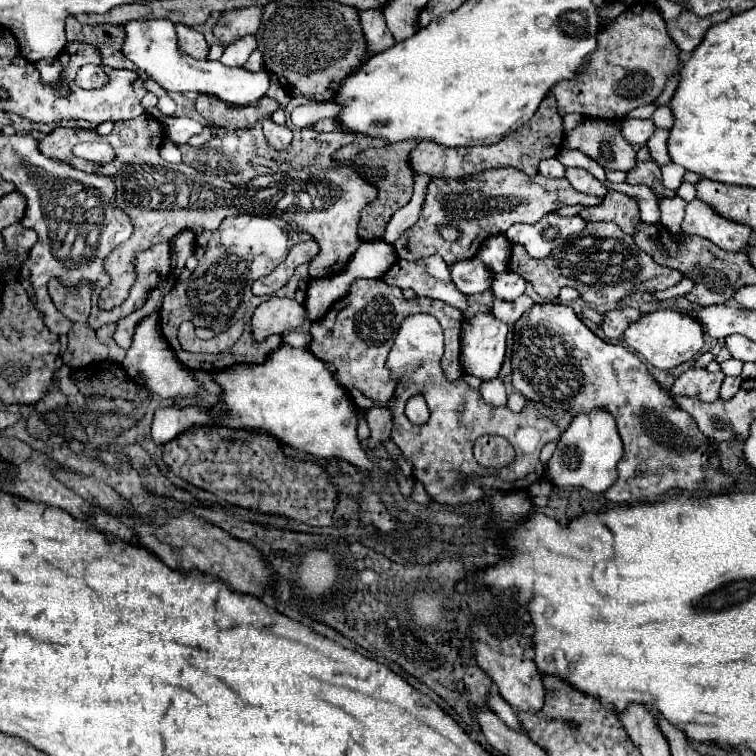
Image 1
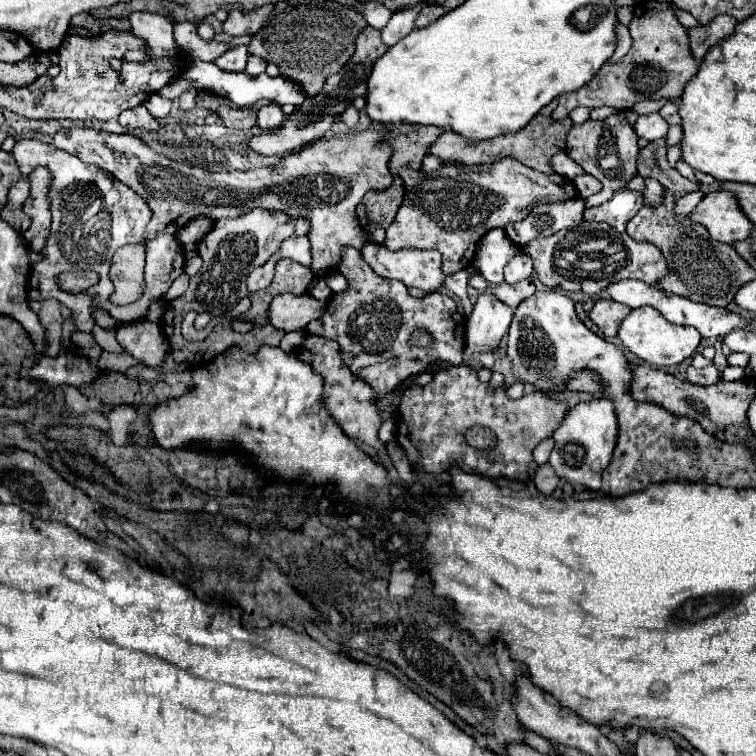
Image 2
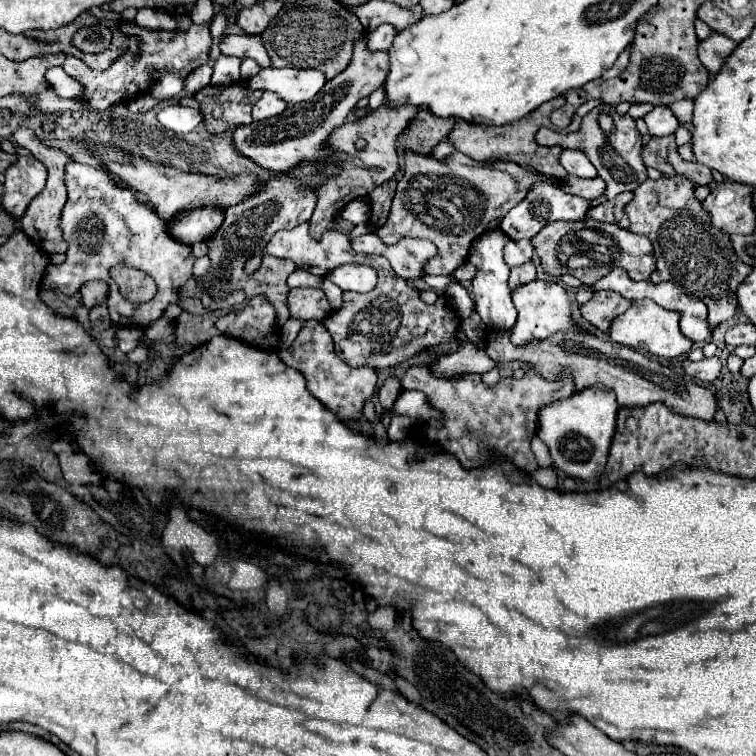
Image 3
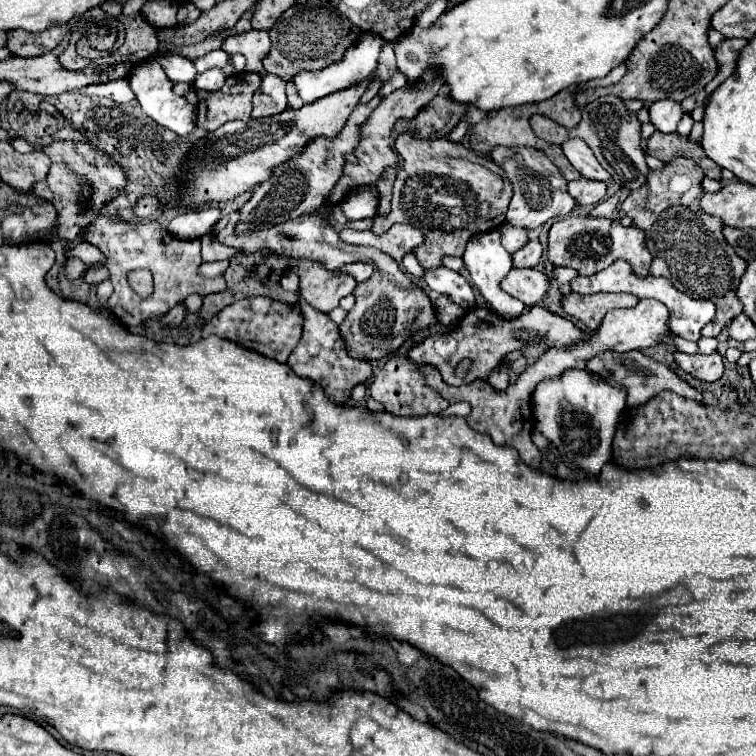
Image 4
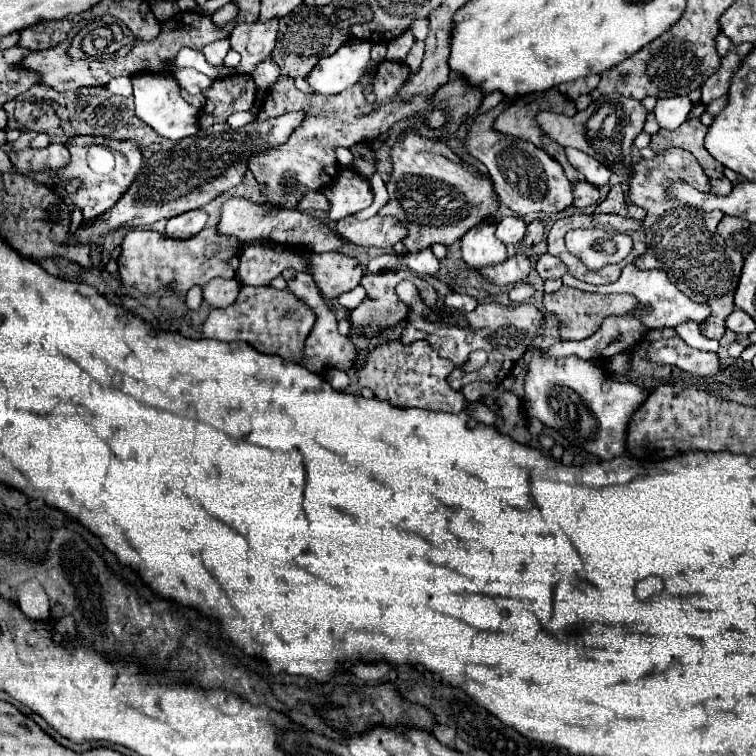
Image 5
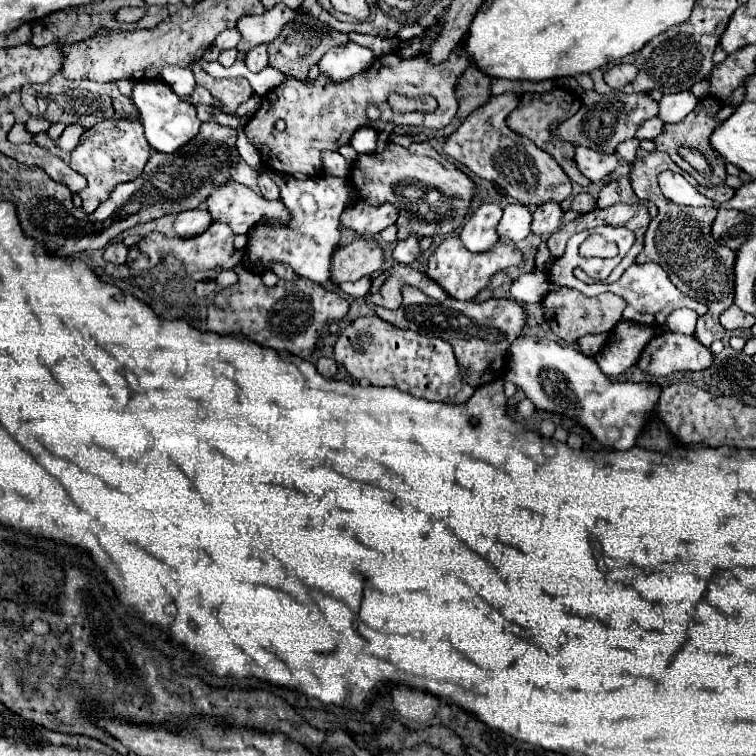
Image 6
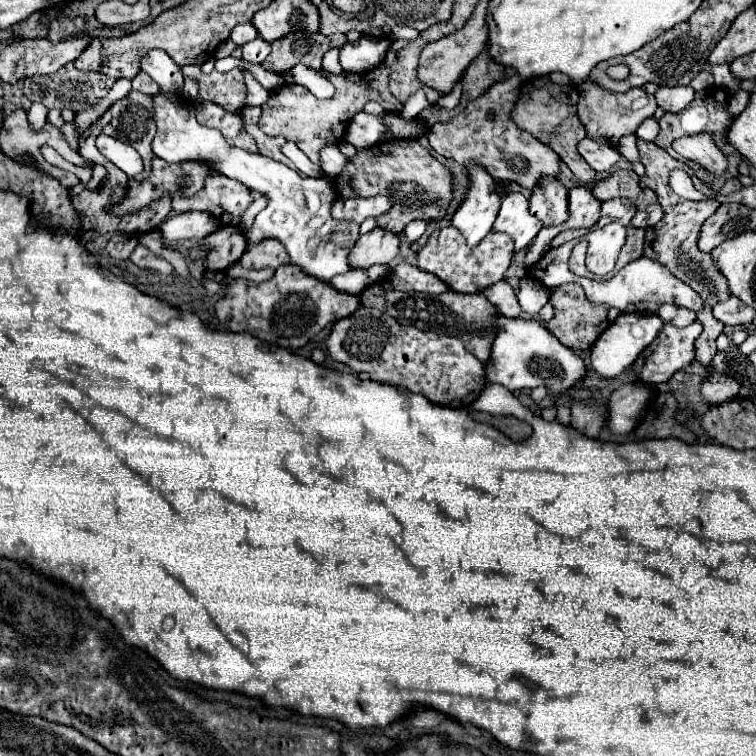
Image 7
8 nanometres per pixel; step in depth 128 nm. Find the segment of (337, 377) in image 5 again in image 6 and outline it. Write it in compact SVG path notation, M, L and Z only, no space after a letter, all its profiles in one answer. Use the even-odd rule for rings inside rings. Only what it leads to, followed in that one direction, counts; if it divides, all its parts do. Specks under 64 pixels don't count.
M320 358L318 364L316 364L316 368L318 368L318 372L324 378L334 378L336 372L338 372L338 364L334 360L330 360L330 358Z

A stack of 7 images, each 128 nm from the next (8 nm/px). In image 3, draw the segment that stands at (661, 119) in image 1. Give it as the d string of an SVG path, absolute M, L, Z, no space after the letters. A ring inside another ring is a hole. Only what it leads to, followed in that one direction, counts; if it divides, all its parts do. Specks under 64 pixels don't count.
M692 100L674 102L674 104L670 104L668 108L674 112L674 116L678 118L678 122L680 122L680 124L690 122L690 118L692 118Z

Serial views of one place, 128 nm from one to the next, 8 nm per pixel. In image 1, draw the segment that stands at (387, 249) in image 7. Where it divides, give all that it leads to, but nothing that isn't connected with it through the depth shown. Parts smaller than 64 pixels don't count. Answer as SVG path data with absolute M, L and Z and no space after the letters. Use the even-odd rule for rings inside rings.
M268 298L252 316L252 336L256 342L266 340L272 334L286 334L300 328L306 322L306 308L296 300Z

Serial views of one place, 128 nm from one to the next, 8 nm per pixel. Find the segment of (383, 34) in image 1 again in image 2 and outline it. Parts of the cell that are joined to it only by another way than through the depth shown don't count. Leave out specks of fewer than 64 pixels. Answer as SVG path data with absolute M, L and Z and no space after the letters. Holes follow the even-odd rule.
M368 26L364 28L364 32L360 32L358 40L356 40L356 52L352 56L352 60L348 60L348 64L334 76L330 76L324 84L324 92L320 96L314 98L306 98L306 102L302 104L300 110L292 112L290 116L286 116L284 126L276 128L276 130L268 130L262 136L256 136L250 140L250 146L260 152L260 154L284 154L290 150L296 150L316 138L320 138L324 132L330 130L332 122L340 116L340 112L346 110L346 106L352 102L352 98L356 96L366 96L366 86L368 86L368 76L372 70L372 64L376 58L380 58L384 52L388 50L388 46L382 42L380 38L380 30Z

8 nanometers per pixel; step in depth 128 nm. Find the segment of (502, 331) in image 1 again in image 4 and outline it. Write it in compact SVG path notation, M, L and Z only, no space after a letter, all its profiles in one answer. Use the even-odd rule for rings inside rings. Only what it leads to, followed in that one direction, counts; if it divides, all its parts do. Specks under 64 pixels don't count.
M492 230L492 232L484 232L480 236L474 236L464 252L464 264L470 272L472 284L478 288L478 292L482 294L482 298L486 300L488 308L496 314L500 314L506 320L512 320L516 316L520 316L524 312L524 304L520 304L520 300L508 296L502 288L500 282L509 273L512 268L512 255L509 254L501 244L502 234L500 230Z

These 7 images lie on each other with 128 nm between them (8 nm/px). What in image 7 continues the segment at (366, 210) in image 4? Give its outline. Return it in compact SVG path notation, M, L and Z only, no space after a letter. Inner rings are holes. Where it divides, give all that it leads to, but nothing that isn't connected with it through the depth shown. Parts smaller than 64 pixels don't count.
M159 92L153 96L151 112L157 127L152 141L152 150L156 157L168 162L210 162L212 170L240 180L250 190L258 190L270 198L268 208L254 218L254 224L246 232L248 244L258 244L266 238L282 242L290 256L290 264L296 264L302 272L322 282L330 282L336 274L344 274L350 270L348 252L360 234L356 224L332 218L330 208L338 194L330 178L302 178L296 170L288 168L282 162L230 146L218 130L206 128L196 120L194 108L188 106L182 97Z

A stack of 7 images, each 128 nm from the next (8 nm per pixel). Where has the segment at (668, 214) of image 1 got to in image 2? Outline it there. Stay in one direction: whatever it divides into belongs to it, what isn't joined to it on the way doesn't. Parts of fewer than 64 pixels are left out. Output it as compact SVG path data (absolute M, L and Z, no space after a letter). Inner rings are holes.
M700 190L682 196L682 198L678 198L676 204L674 204L674 208L676 208L674 212L676 212L678 216L680 216L680 214L688 214L688 212L692 212L692 208L694 208L702 198L704 198L704 194L702 194Z

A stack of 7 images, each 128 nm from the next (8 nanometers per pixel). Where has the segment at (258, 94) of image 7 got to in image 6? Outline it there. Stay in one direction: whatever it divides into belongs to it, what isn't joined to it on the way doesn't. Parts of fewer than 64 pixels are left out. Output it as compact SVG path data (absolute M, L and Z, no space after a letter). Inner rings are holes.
M241 125L236 129L236 148L242 159L253 169L258 170L261 164L260 155L256 149L249 143L244 132L244 126Z

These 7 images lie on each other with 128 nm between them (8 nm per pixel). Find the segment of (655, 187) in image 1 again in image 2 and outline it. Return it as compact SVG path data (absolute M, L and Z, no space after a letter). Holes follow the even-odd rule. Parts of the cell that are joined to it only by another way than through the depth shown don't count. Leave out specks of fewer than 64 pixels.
M664 140L650 142L646 148L640 150L638 176L642 176L642 178L656 178L664 186L664 190L670 190L676 196L684 196L688 192L698 190L696 182L690 182L690 180L682 178L678 170L670 168L670 164L666 160Z

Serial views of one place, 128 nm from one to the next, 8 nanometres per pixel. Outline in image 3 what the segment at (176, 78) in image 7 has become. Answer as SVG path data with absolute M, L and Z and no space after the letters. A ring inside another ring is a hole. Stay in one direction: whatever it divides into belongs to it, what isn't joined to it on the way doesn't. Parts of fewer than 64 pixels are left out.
M218 56L214 64L214 74L212 74L212 86L230 86L240 82L240 58L232 56Z

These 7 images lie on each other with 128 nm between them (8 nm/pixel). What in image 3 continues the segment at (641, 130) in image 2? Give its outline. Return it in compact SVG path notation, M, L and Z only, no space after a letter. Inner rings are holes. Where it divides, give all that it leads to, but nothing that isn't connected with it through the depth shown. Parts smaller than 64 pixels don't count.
M656 106L652 112L644 116L644 122L648 126L650 136L668 136L668 134L674 134L678 128L676 116L666 106Z

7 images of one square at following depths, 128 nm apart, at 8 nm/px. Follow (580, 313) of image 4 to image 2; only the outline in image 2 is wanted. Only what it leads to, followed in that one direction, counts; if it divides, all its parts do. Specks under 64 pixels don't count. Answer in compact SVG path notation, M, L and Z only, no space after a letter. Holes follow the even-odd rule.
M598 300L590 312L590 318L594 320L594 324L602 330L602 334L606 338L614 338L618 332L620 322L630 314L632 310L620 302L614 300Z

